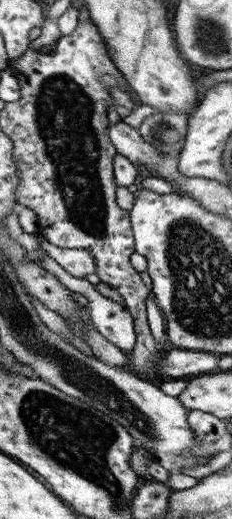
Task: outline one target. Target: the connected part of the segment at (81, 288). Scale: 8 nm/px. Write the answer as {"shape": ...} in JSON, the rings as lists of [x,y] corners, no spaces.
{"shape":[[[46,256],[37,258],[36,261],[70,292],[82,294],[87,299],[89,320],[104,339],[108,339],[122,352],[131,352],[136,340],[133,318],[125,307],[101,296],[86,279],[69,276],[52,258]]]}

